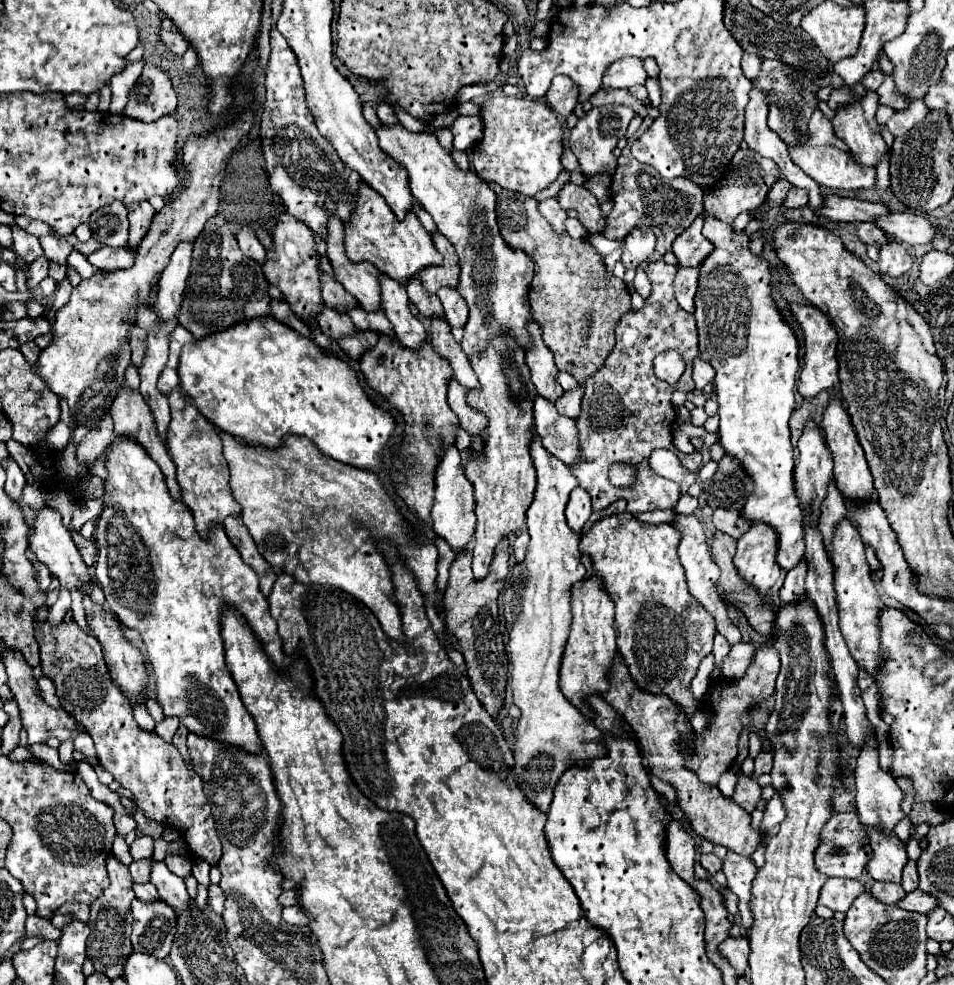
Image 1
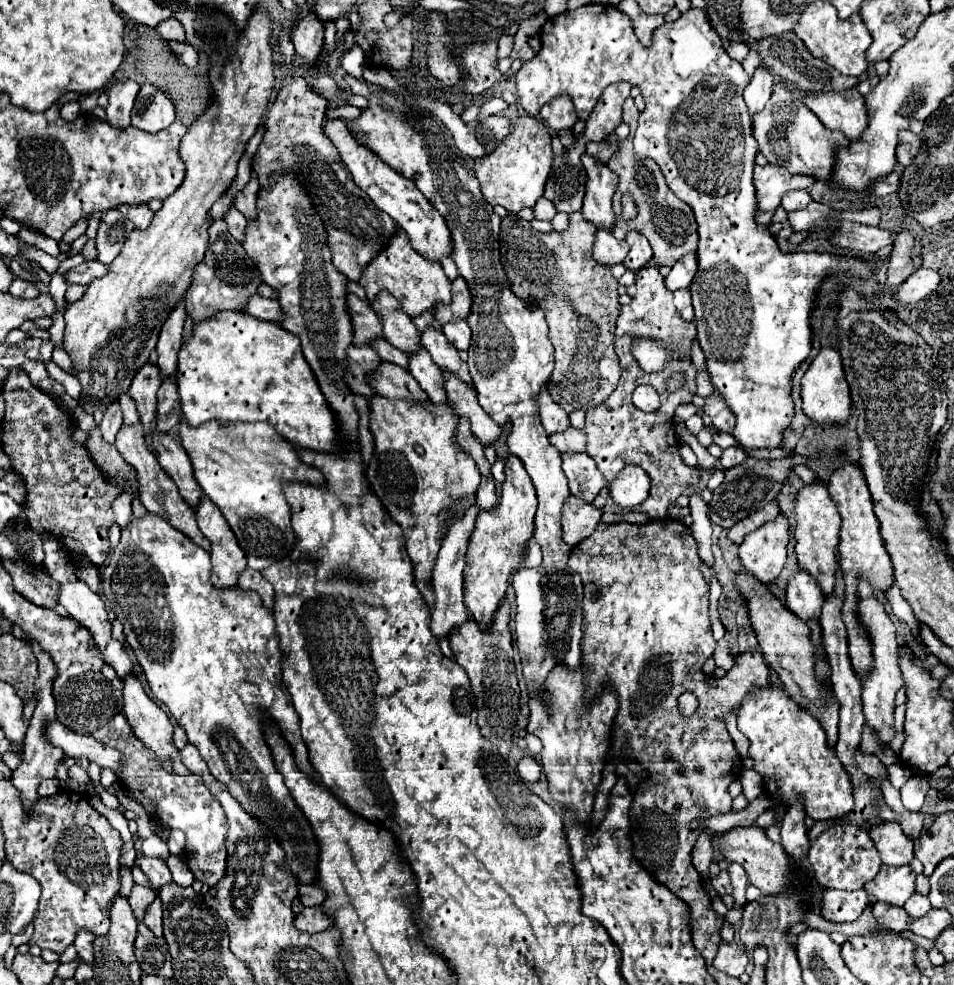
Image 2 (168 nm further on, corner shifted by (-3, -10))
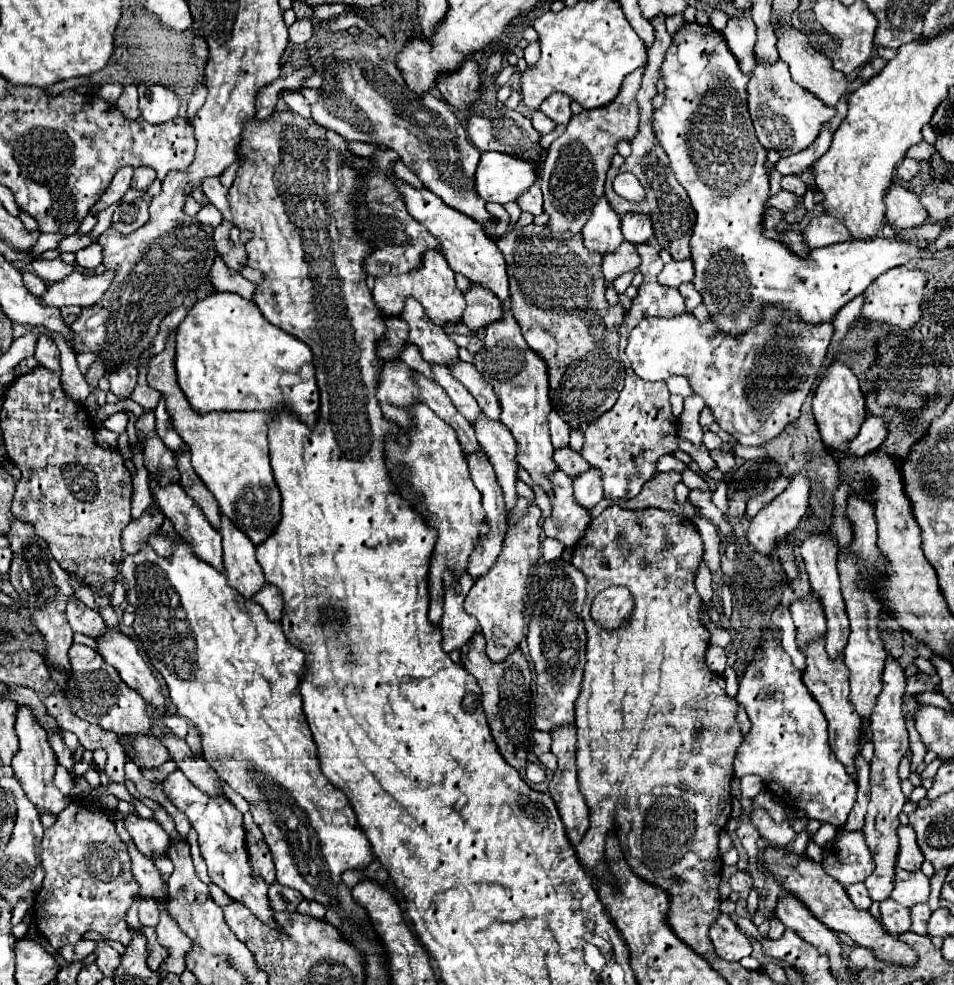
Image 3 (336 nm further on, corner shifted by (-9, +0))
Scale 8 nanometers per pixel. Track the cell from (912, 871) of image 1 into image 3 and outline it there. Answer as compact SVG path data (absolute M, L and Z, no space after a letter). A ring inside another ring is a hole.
M914 904L910 908L910 916L912 916L912 932L916 934L926 934L926 922L930 918L932 910L928 908L928 904Z

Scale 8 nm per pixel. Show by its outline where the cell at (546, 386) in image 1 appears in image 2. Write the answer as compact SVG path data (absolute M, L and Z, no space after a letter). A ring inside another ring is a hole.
M544 390L540 394L540 418L542 418L542 426L546 428L548 436L552 434L560 434L564 432L564 428L568 428L568 414L550 398L548 390Z

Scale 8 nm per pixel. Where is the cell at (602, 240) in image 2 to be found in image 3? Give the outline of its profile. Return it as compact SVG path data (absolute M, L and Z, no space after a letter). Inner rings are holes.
M622 242L618 246L616 252L604 254L604 262L602 262L602 272L606 276L606 286L612 284L612 280L624 272L636 270L640 264L640 256L636 252L636 248L630 242Z

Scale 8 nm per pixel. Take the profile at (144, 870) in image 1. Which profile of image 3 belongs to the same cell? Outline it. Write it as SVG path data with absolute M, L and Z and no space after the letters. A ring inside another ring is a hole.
M144 898L138 912L140 912L142 926L156 926L158 924L158 900L156 898Z

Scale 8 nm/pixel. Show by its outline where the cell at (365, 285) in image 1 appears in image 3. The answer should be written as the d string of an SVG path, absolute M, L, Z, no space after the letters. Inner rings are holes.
M406 298L402 318L408 322L408 342L418 346L422 358L430 364L452 364L458 360L458 346L448 338L448 334L442 330L442 326L436 326L426 318L426 312L422 310L422 304L418 304L414 298Z

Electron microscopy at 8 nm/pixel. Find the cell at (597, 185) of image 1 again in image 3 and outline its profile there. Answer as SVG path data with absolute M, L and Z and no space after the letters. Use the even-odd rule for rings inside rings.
M510 230L498 238L498 248L506 258L510 280L510 306L530 348L538 350L550 364L550 400L552 406L570 422L572 428L586 428L598 414L614 406L618 392L624 386L624 366L618 356L618 328L624 318L624 306L608 304L604 296L602 254L590 252L584 246L582 232L554 232L546 236L526 236Z

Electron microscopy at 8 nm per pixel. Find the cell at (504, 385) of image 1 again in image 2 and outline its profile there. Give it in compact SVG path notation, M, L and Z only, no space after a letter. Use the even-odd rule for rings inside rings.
M504 432L502 438L494 444L498 458L502 458L506 464L506 482L502 484L500 504L490 512L478 514L476 530L472 532L472 540L468 546L468 568L464 568L464 604L470 612L470 618L482 630L490 628L494 614L506 598L510 576L520 568L526 542L532 538L534 532L534 514L538 506L532 480L528 472L524 472L522 462L508 452L506 436L508 432Z

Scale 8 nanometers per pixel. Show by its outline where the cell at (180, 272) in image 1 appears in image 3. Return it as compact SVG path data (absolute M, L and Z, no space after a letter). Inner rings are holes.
M170 330L166 338L166 348L150 362L148 386L164 394L172 424L192 454L192 466L200 480L206 484L206 488L216 496L220 510L236 524L238 530L242 530L256 546L260 546L268 536L272 536L282 518L282 496L274 482L268 452L270 412L196 414L186 402L186 396L176 378L174 336L176 330Z

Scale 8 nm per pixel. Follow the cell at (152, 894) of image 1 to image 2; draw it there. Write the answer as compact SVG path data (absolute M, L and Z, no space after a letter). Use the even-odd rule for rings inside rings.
M156 898L156 900L148 906L144 924L154 932L156 938L162 936L162 900L160 900L160 898Z

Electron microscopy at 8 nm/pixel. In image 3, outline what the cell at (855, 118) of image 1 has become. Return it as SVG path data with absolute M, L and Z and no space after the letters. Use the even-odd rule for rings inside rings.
M774 22L774 30L778 34L778 54L780 54L780 60L784 60L788 66L790 66L790 74L794 78L794 82L798 86L802 86L804 90L808 90L810 94L814 94L818 100L826 102L826 106L836 106L846 94L848 94L848 88L850 88L850 82L848 78L834 70L830 58L826 58L824 54L816 52L810 44L808 44L808 38L806 34L798 32L796 28L792 28L790 24L776 24Z

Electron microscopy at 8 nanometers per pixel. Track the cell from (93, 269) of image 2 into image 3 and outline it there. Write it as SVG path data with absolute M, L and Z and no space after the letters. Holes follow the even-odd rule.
M56 258L56 260L36 260L36 262L32 264L32 270L34 270L42 280L58 282L58 280L66 278L68 274L72 274L72 272L76 270L76 266L78 266L76 262L68 264L68 262L60 260L60 258Z

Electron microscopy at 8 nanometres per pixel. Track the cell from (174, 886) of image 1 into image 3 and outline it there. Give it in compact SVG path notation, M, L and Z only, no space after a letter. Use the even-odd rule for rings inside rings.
M136 814L126 816L126 828L138 846L142 854L146 854L150 860L156 860L158 856L166 856L170 850L170 838L162 830L162 826L156 820L144 820Z

